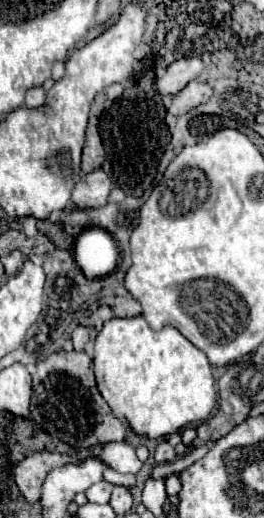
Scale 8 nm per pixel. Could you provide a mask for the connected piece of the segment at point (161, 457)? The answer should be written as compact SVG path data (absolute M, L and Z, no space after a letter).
M161 441L159 445L157 445L157 449L155 449L155 461L157 463L169 463L169 461L173 461L177 455L175 455L175 449L167 443L167 441Z

